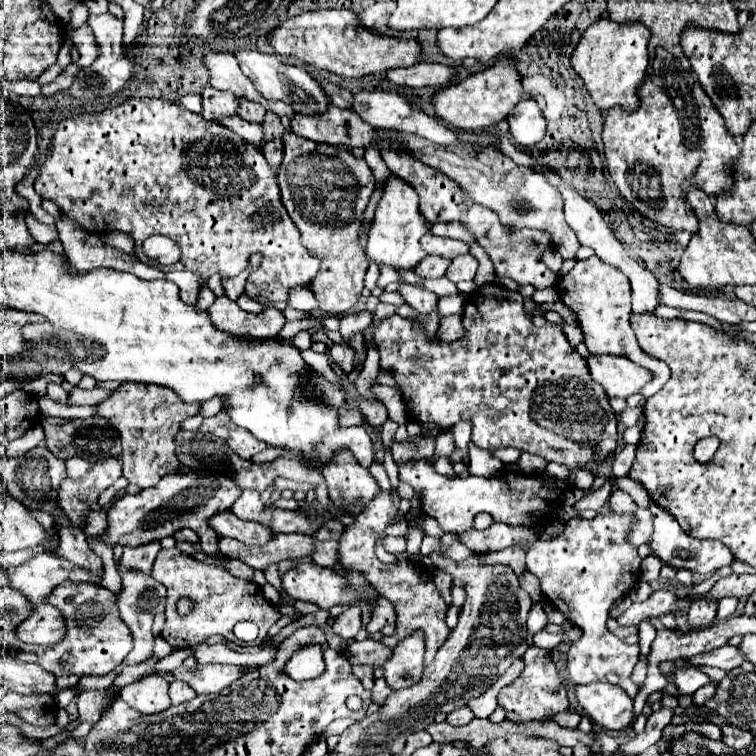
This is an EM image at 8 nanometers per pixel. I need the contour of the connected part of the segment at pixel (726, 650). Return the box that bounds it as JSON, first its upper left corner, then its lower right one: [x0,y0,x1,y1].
[689,644,747,670]

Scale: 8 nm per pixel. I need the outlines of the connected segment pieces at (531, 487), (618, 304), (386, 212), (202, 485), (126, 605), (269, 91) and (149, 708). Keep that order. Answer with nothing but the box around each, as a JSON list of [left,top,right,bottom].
[[399,460,571,532],[557,256,671,398],[367,176,431,268],[103,470,241,554],[115,572,165,666],[235,50,329,114],[119,674,171,714]]

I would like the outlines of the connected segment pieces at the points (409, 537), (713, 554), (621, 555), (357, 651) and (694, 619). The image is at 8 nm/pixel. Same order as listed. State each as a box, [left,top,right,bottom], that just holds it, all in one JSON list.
[[405,528,425,554],[649,504,733,574],[513,514,641,700],[345,640,391,668],[687,600,717,627]]

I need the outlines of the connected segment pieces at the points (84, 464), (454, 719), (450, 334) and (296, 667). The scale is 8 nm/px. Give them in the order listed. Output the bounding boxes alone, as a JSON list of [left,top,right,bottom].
[[65,458,89,478],[449,708,473,726],[439,314,463,342],[285,644,325,680]]

